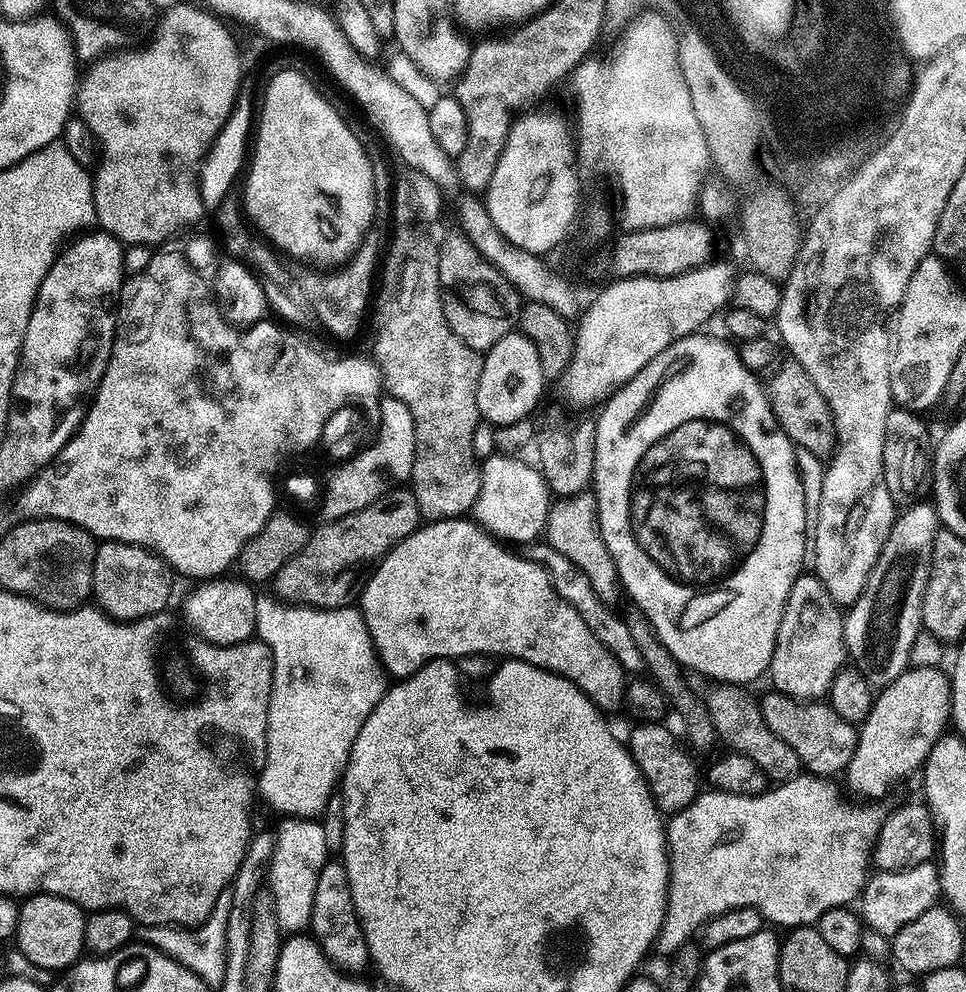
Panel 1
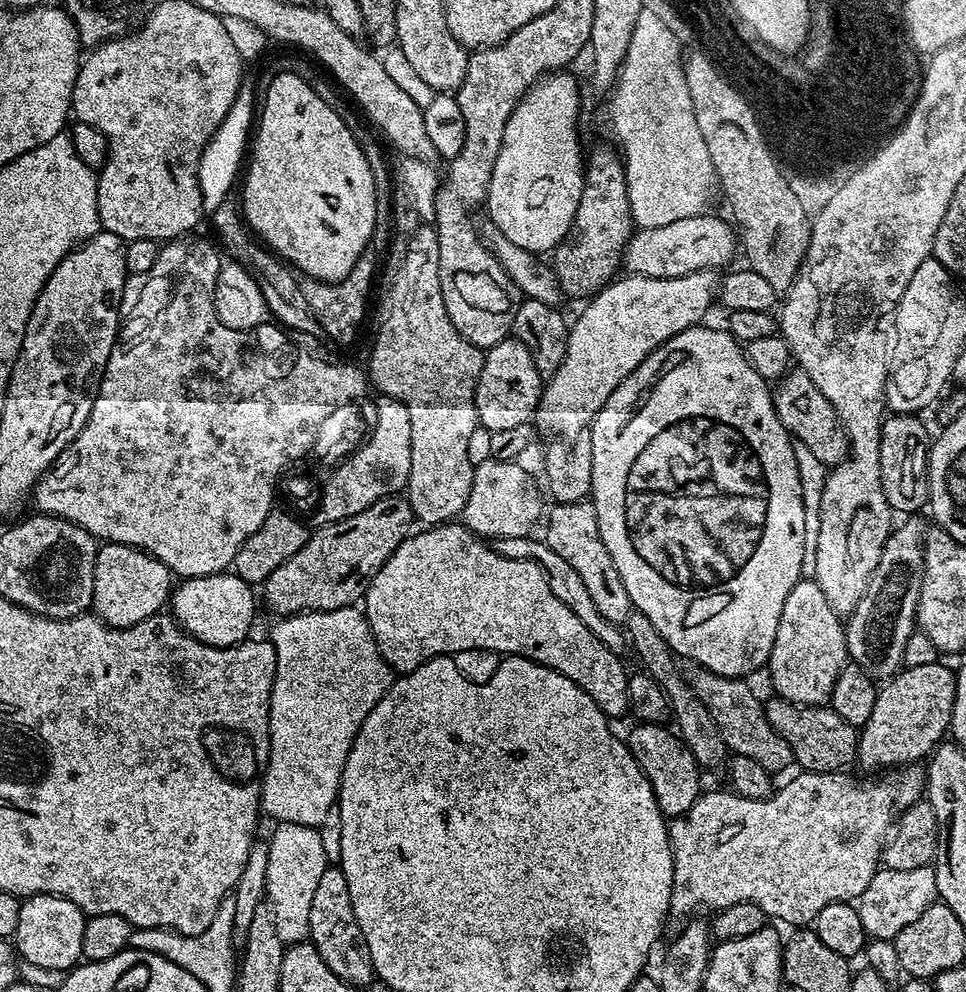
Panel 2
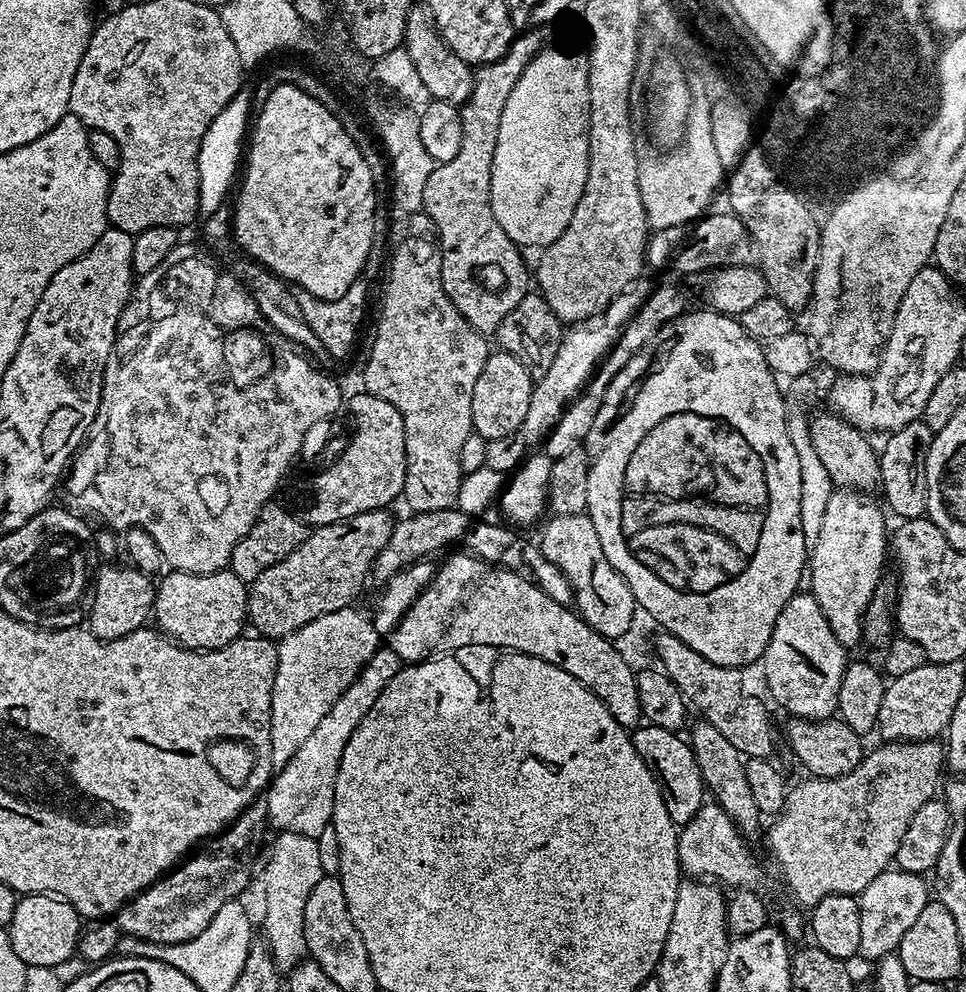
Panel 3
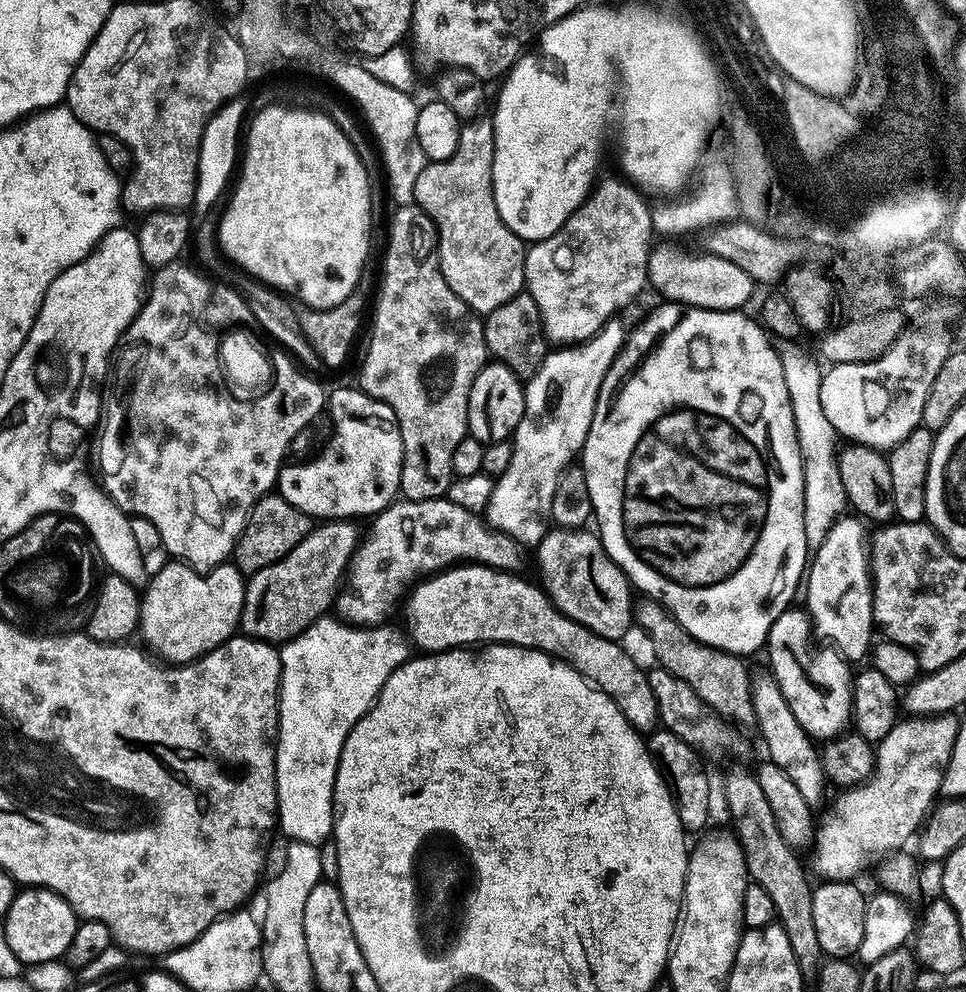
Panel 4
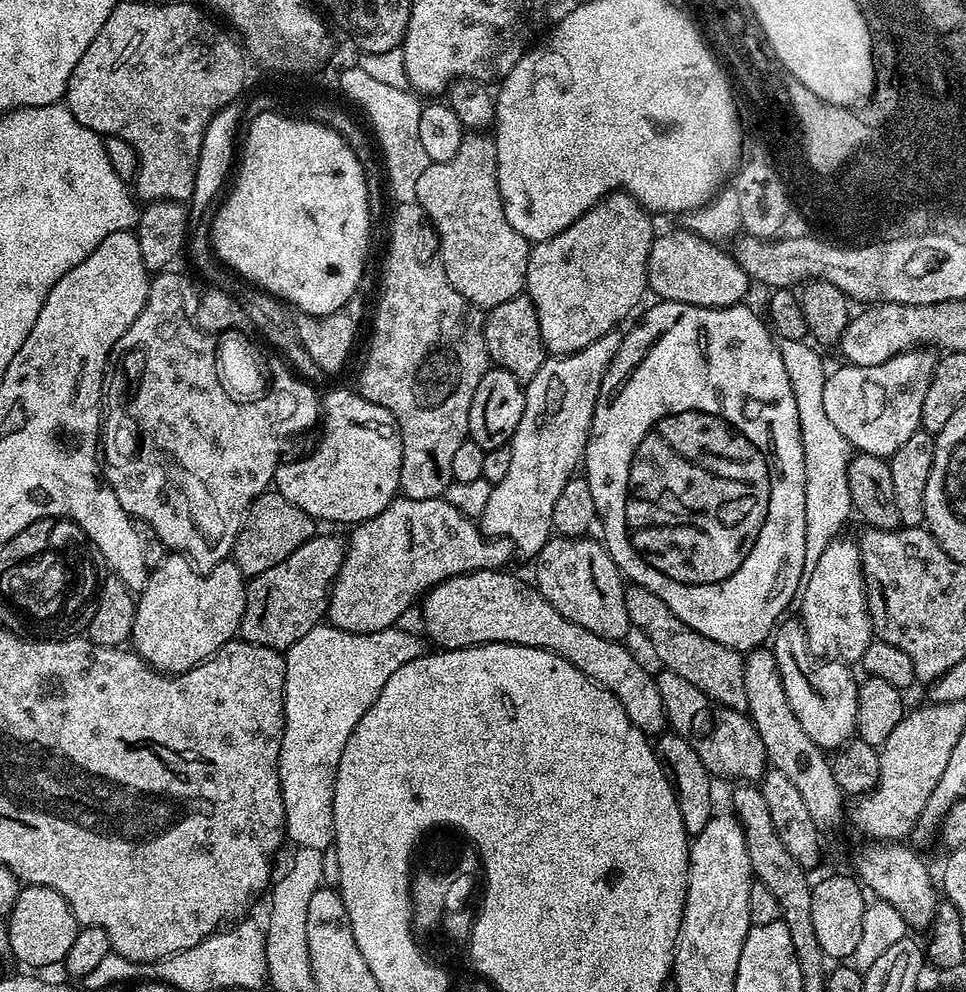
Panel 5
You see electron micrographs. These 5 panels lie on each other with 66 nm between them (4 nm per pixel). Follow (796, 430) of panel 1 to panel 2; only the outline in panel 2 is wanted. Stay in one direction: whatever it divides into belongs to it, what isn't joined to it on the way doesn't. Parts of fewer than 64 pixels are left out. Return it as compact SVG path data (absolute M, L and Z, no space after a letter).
M792 370L779 381L778 386L780 389L775 389L774 392L776 413L793 441L808 447L818 457L818 462L825 466L835 466L847 460L850 447L848 436L834 406L830 406L830 402L824 397L822 390L814 386L812 379L805 372Z

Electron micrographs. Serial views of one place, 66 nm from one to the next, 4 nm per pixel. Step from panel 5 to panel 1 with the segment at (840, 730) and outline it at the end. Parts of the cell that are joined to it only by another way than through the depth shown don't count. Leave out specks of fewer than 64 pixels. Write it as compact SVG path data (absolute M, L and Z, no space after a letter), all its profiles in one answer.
M801 574L794 582L788 595L788 601L782 614L782 622L778 626L778 638L774 646L772 661L768 663L767 675L772 676L771 687L778 692L793 696L795 700L816 702L827 697L834 678L846 664L844 646L844 616L841 605L830 598L826 586L814 574Z

